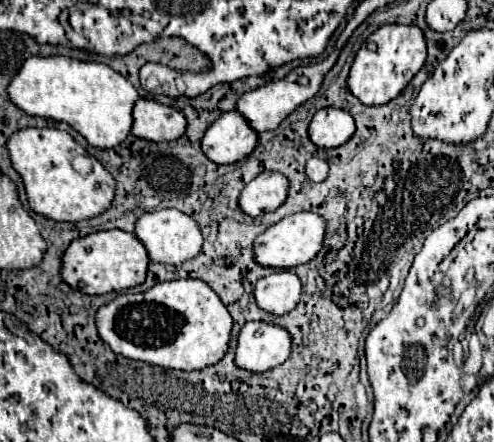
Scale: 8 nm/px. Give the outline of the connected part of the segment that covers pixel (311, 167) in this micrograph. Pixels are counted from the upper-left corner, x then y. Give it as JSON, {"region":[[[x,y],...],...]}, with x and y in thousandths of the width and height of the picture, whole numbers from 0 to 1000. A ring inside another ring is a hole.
{"region":[[[630,355],[630,360],[621,364],[617,396],[621,396],[630,410],[658,410],[658,405],[662,405],[662,396],[666,396],[662,364],[658,364],[658,360],[650,360],[650,355]]]}

